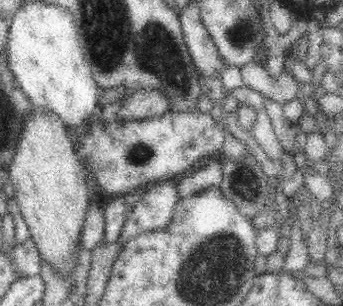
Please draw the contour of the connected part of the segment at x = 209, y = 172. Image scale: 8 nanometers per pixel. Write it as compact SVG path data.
M210 159L207 165L200 170L193 172L189 177L179 178L177 184L177 201L187 199L197 192L207 191L212 188L219 188L221 182L221 161L222 159Z

